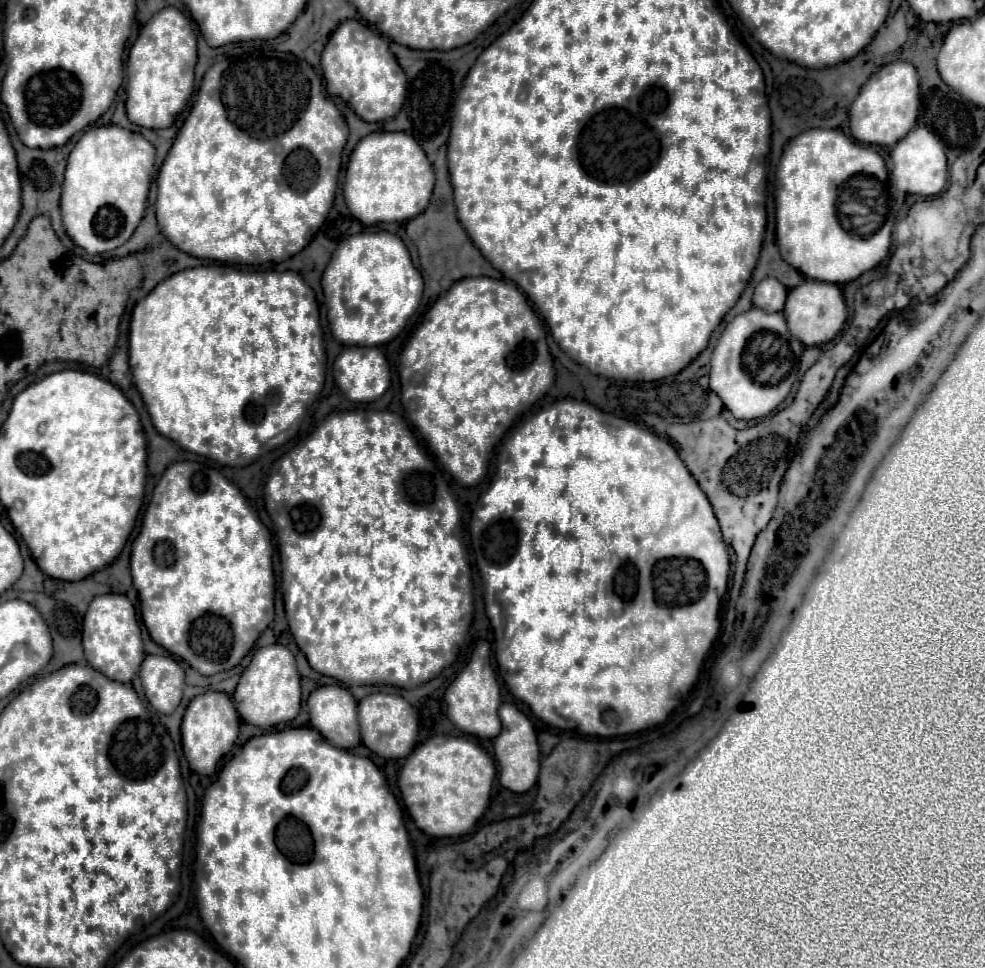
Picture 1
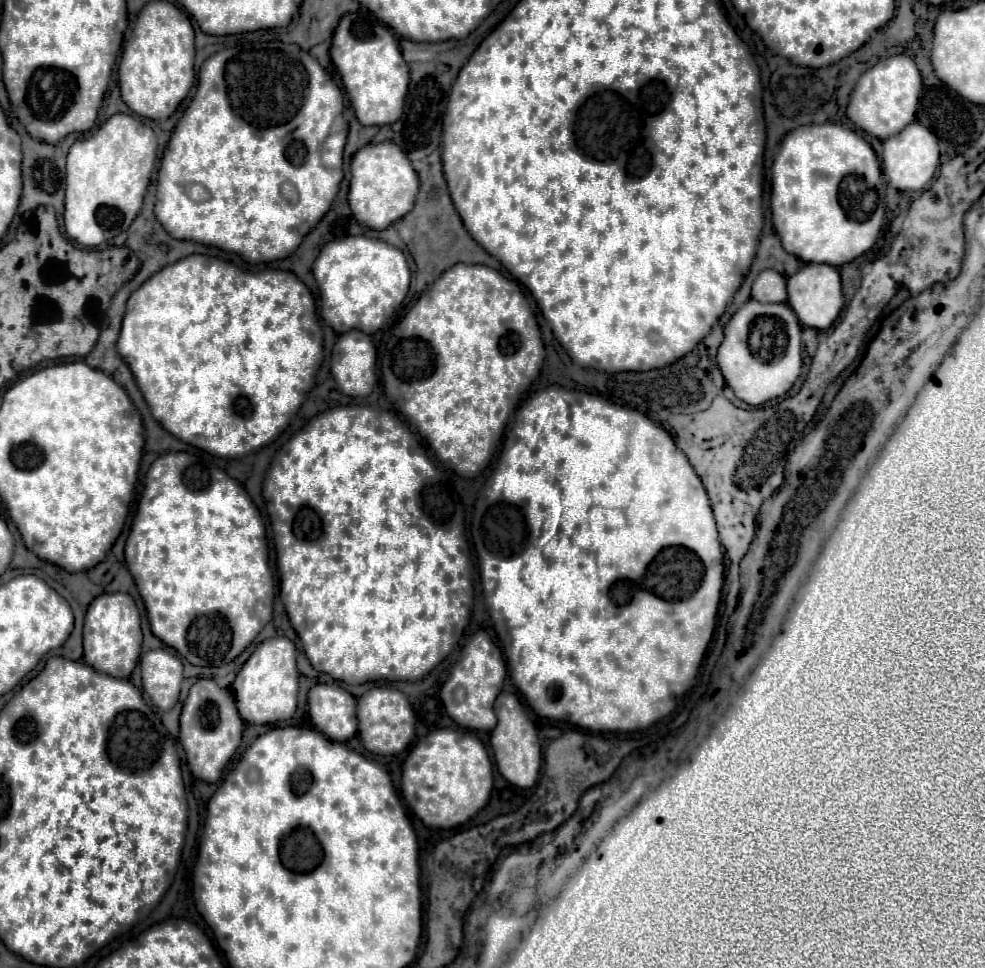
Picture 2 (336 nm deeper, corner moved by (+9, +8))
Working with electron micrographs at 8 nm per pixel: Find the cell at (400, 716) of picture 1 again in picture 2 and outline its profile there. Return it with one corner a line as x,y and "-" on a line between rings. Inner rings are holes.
372,688
358,698
358,732
364,748
372,754
392,756
408,748
414,736
414,712
408,698
396,688

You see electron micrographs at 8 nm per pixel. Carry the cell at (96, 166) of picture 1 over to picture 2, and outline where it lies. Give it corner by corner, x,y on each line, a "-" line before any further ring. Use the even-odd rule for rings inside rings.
114,114
86,140
72,144
66,162
64,228
82,246
94,248
128,230
142,208
156,162
156,134
144,122

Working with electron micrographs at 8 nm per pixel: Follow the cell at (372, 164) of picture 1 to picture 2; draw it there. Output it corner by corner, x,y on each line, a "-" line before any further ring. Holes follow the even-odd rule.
394,142
368,144
360,148
350,164
352,180
348,192
348,204
352,208
354,218
372,230
384,230
404,214
408,214
414,206
414,198
418,194
418,174
414,172
406,154

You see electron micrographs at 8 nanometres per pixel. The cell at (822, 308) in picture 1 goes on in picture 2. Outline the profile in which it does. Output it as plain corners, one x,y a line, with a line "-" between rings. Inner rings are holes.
806,264
800,272
788,278
788,304
796,312
802,326
810,326
816,330
830,328
844,308
838,270
830,264

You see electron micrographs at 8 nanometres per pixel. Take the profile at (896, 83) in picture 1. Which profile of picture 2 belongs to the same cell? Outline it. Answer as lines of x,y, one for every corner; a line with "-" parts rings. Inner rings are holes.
906,54
892,56
880,60
876,66
868,68
860,76
856,88
852,90
846,114
864,132
880,140
886,140
888,136
896,136
896,132
902,132
908,124
914,122
920,92
922,92
922,78
914,60

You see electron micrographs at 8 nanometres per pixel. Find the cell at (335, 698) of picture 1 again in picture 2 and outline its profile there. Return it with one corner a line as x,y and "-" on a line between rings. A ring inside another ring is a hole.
316,684
308,692
312,724
330,740
346,742
358,730
356,698
338,684

